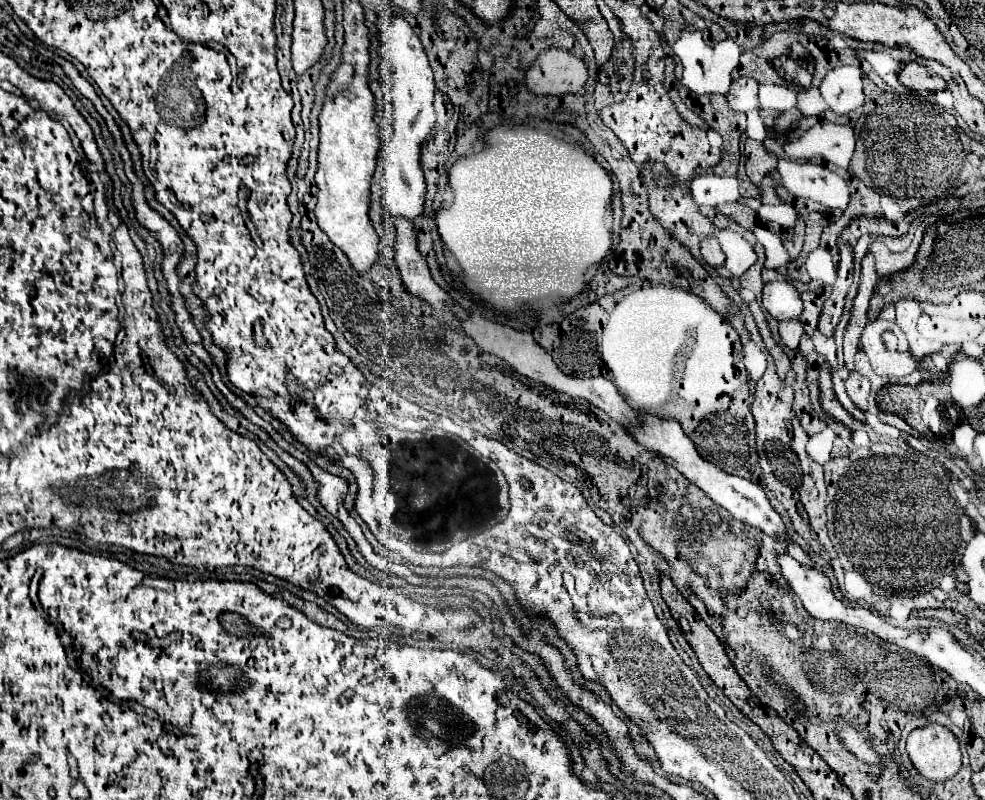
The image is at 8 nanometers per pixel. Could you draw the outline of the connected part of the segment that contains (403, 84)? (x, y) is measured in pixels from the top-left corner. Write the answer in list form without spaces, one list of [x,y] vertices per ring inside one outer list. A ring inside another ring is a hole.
[[[386,7],[378,13],[380,23],[380,71],[390,71],[390,79],[384,83],[386,99],[392,107],[392,137],[386,139],[386,171],[382,177],[384,205],[396,217],[404,217],[410,223],[422,215],[426,183],[424,173],[420,169],[420,145],[428,137],[436,115],[434,115],[434,77],[428,63],[428,57],[422,49],[422,43],[410,23],[394,11],[394,7]]]

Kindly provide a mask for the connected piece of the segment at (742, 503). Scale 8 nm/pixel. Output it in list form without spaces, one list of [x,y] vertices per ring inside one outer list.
[[[642,413],[642,419],[644,419],[644,427],[630,431],[630,435],[632,435],[640,445],[644,445],[648,451],[660,455],[666,463],[670,463],[672,467],[676,467],[688,481],[696,483],[716,505],[720,505],[720,507],[724,507],[728,513],[732,513],[734,519],[738,519],[738,521],[742,521],[742,523],[748,523],[748,525],[752,525],[752,527],[762,529],[762,531],[764,531],[766,535],[770,535],[772,539],[784,539],[784,541],[788,543],[786,551],[788,551],[796,561],[800,561],[800,563],[804,563],[804,565],[808,565],[808,567],[814,567],[814,563],[810,561],[810,557],[808,557],[794,541],[788,539],[780,515],[772,509],[770,501],[766,499],[764,489],[762,489],[758,483],[752,483],[752,481],[748,481],[748,479],[742,479],[742,477],[724,473],[724,471],[718,469],[716,465],[712,465],[712,463],[708,463],[706,459],[702,459],[702,457],[698,455],[698,451],[694,449],[694,443],[688,439],[688,435],[684,433],[684,429],[682,429],[676,421],[658,419],[658,417],[652,417],[652,415],[646,415],[646,413]]]

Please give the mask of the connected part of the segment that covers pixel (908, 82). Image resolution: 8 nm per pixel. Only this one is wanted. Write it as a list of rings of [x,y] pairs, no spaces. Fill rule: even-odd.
[[[906,63],[900,73],[898,79],[904,87],[912,89],[912,91],[938,91],[946,87],[946,81],[940,79],[938,75],[930,73],[926,67],[916,65],[916,63]]]

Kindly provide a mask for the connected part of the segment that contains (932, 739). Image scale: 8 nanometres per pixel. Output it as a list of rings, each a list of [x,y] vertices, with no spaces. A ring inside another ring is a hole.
[[[928,725],[908,735],[906,753],[914,769],[928,781],[940,783],[960,771],[962,755],[954,733],[942,725]]]

